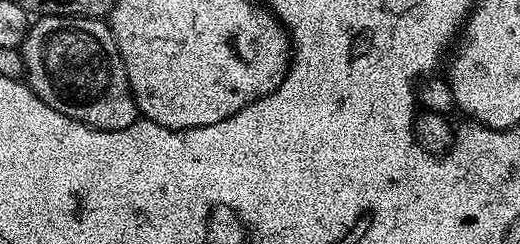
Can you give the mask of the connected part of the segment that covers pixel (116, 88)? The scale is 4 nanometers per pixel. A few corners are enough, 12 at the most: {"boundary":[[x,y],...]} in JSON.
{"boundary":[[41,16],[22,45],[46,106],[103,132],[138,119],[104,20]]}

